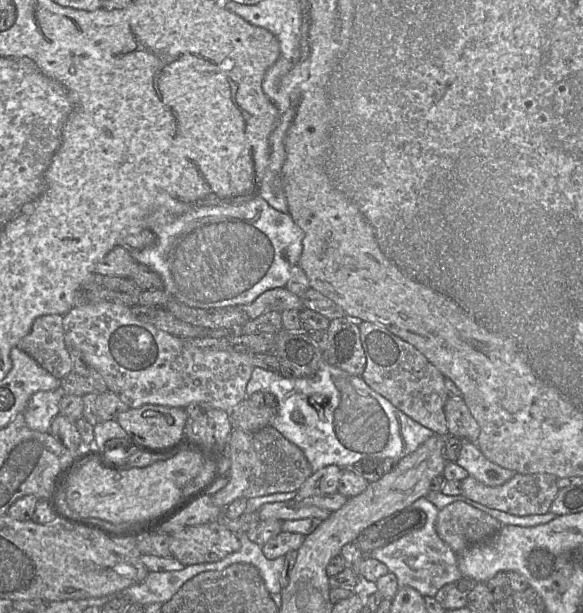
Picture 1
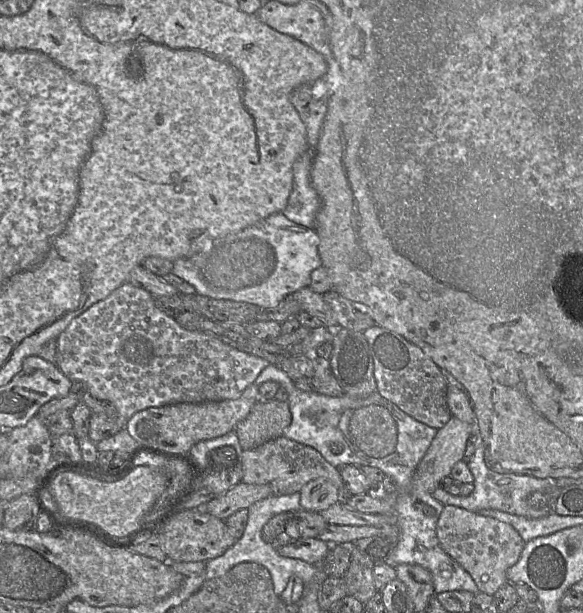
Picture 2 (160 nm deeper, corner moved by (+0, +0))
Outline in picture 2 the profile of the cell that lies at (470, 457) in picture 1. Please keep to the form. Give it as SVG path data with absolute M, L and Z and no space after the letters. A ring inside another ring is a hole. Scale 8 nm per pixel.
M478 438L475 452L468 462L468 467L473 474L474 490L468 496L453 496L439 487L437 487L432 497L443 505L452 505L462 507L466 510L478 512L483 509L494 509L507 512L513 515L525 516L536 519L552 512L552 506L543 508L532 508L528 505L527 498L534 492L548 492L553 489L556 479L536 478L530 475L515 473L498 473L494 471L485 462L485 446Z

